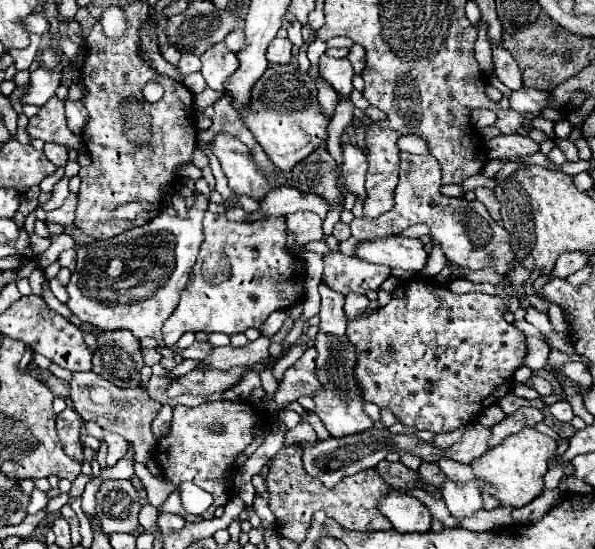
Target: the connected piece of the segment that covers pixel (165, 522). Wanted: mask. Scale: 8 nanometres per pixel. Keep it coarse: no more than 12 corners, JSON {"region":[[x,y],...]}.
{"region":[[159,512],[157,526],[163,532],[181,528],[185,520],[177,514]]}

